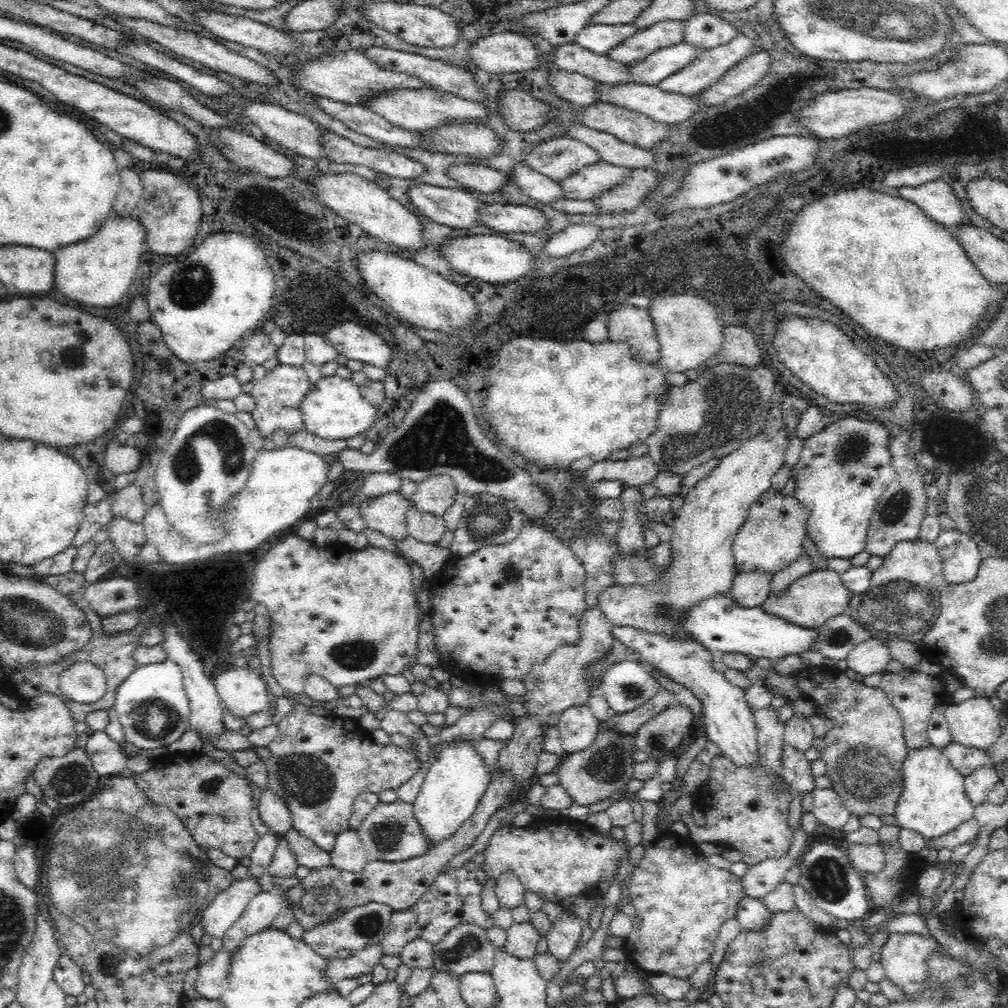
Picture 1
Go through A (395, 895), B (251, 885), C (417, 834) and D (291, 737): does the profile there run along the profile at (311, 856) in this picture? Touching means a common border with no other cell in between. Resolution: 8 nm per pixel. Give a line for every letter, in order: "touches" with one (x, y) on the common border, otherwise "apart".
A: touches (320, 867)
B: apart
C: apart
D: touches (310, 839)

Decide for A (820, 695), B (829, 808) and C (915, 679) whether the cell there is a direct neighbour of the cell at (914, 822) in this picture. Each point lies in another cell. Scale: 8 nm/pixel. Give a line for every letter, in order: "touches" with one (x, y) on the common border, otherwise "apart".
A: touches (902, 782)
B: apart
C: touches (920, 747)

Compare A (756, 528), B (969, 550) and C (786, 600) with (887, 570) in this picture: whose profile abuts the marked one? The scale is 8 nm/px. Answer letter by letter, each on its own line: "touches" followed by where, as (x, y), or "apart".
A: apart
B: touches (941, 563)
C: touches (849, 603)

